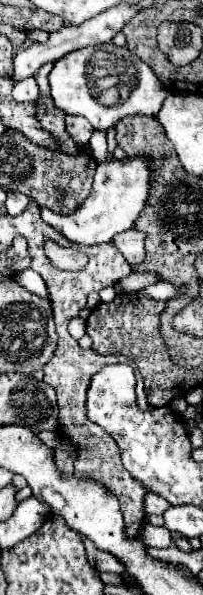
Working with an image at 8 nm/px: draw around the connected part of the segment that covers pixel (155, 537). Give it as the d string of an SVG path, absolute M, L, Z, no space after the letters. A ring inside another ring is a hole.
M145 523L141 529L141 537L145 539L147 547L169 547L171 545L171 533L165 527L153 527Z

